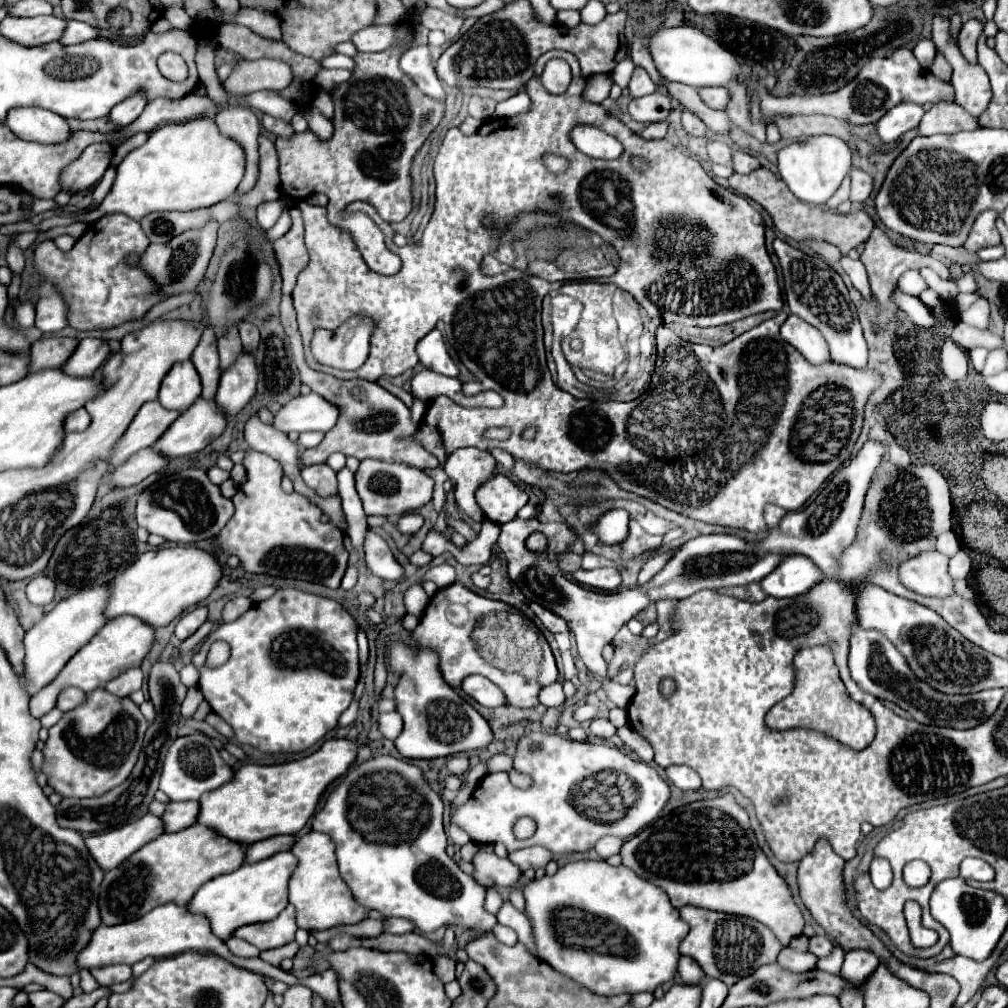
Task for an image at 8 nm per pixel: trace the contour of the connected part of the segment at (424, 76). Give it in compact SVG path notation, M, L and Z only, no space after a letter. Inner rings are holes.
M414 46L406 50L400 58L400 66L402 66L402 72L406 72L426 96L440 102L445 101L445 91L434 74L434 64L430 60L428 46Z

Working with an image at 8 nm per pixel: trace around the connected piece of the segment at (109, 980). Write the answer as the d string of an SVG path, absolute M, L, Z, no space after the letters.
M122 964L122 966L106 966L106 968L94 968L90 970L92 976L98 980L100 986L112 986L124 980L132 978L132 968Z

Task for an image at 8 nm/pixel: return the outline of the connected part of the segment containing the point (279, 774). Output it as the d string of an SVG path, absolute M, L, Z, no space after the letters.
M342 738L342 740L328 740L314 754L294 760L294 762L274 764L274 766L242 764L236 770L236 776L232 782L224 784L218 790L206 792L200 798L200 810L196 816L196 824L202 824L202 826L222 834L224 838L228 838L232 842L240 842L240 844L254 844L256 840L264 840L264 838L280 836L280 834L296 834L300 828L304 828L308 818L314 814L324 788L338 776L346 774L346 770L354 758L356 758L356 744Z

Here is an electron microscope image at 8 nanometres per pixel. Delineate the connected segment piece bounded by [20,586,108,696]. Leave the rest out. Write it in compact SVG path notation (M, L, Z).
M90 586L74 596L62 600L50 614L46 614L32 630L24 636L24 672L20 676L22 686L28 696L34 696L38 690L42 690L46 684L50 684L60 670L66 666L66 662L78 652L108 620L104 618L104 606L108 600L108 588L106 586Z

